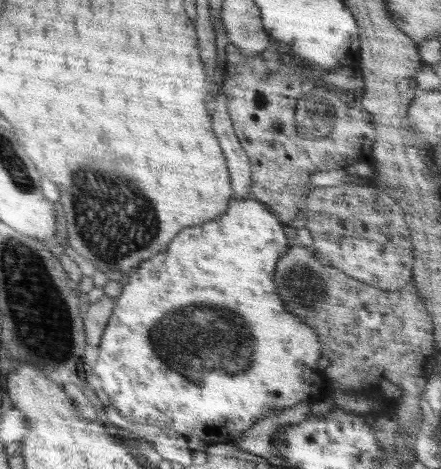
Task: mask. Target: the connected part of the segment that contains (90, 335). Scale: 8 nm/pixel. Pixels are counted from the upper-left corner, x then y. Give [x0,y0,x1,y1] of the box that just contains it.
[84,295,114,348]

